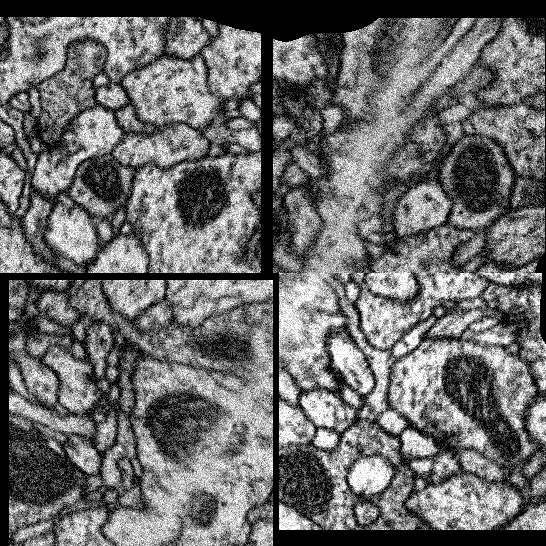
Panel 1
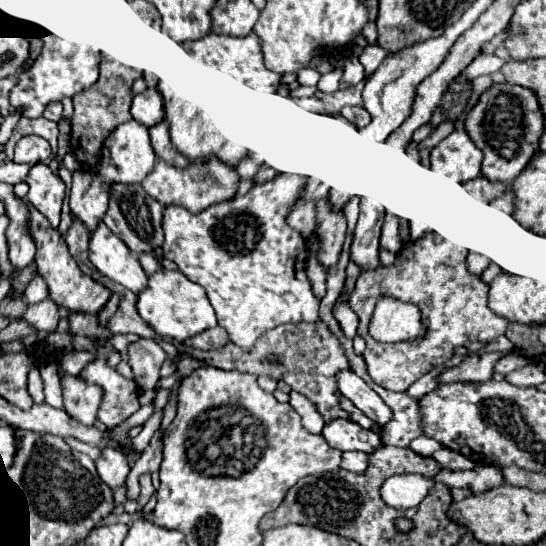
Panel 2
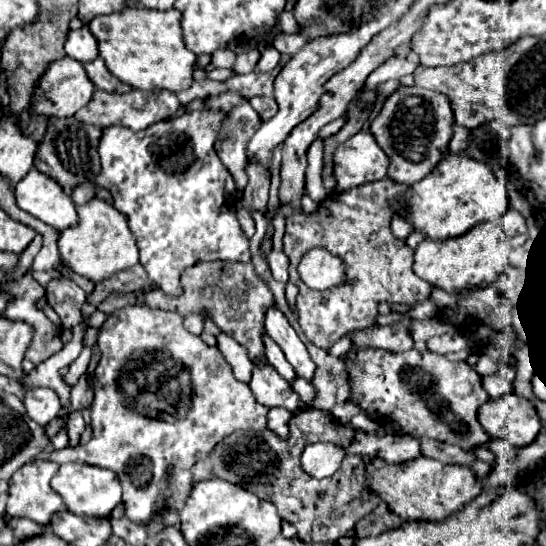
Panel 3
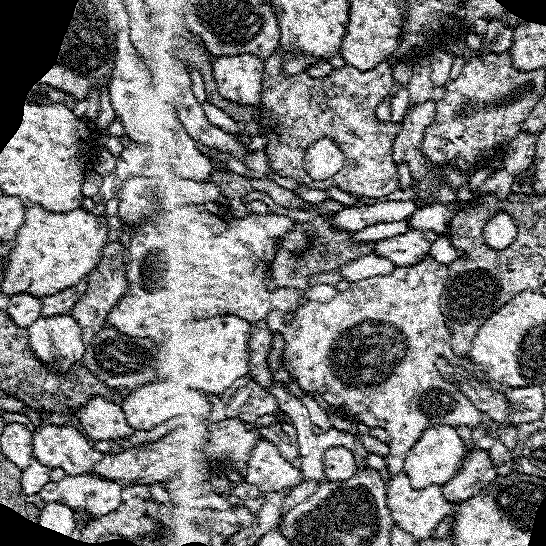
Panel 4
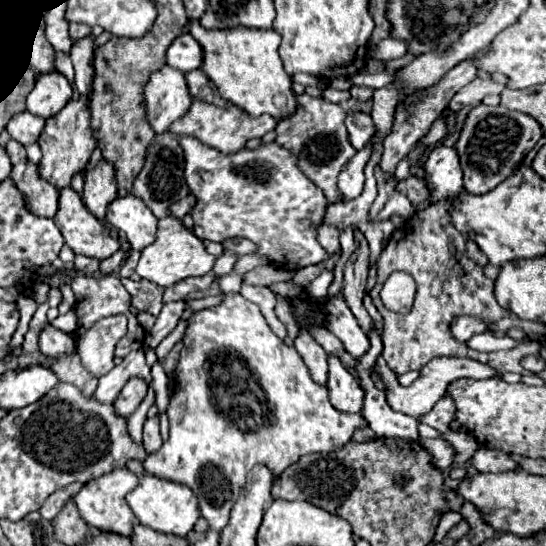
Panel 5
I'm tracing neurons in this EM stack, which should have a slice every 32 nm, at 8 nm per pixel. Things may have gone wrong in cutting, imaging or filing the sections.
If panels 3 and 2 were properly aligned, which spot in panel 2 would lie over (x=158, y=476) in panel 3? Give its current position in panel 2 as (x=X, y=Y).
(x=225, y=532)

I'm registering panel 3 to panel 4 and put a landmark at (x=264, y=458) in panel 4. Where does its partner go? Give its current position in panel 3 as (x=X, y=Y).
(x=19, y=333)

